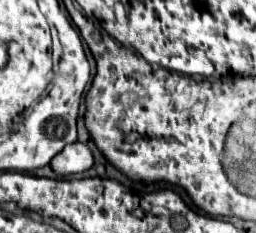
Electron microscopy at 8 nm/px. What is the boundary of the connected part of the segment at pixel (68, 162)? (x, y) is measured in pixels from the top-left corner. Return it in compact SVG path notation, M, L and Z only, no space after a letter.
M72 142L68 144L62 154L56 154L56 158L52 158L50 166L58 176L68 176L68 174L80 174L84 170L88 170L94 164L94 154L92 150L82 144L82 142Z

